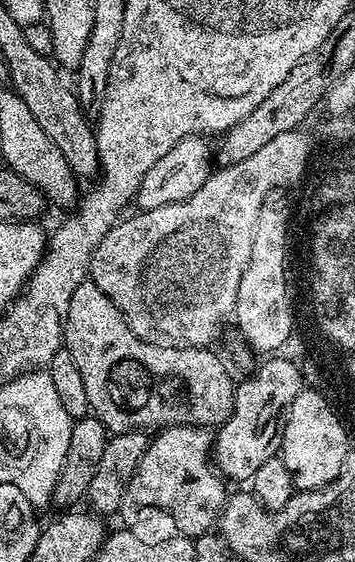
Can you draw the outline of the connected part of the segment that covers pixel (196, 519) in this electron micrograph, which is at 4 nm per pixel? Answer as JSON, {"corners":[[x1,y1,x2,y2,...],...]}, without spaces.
{"corners":[[167,426,160,431,158,438,150,441,143,452,139,464,125,490,125,499,121,501,121,510,129,514,141,514,144,510,162,510,165,514,177,518,177,526,182,535,196,536,210,533,218,521,221,509,227,497,226,483,213,465,211,451,214,435,204,426]]}

